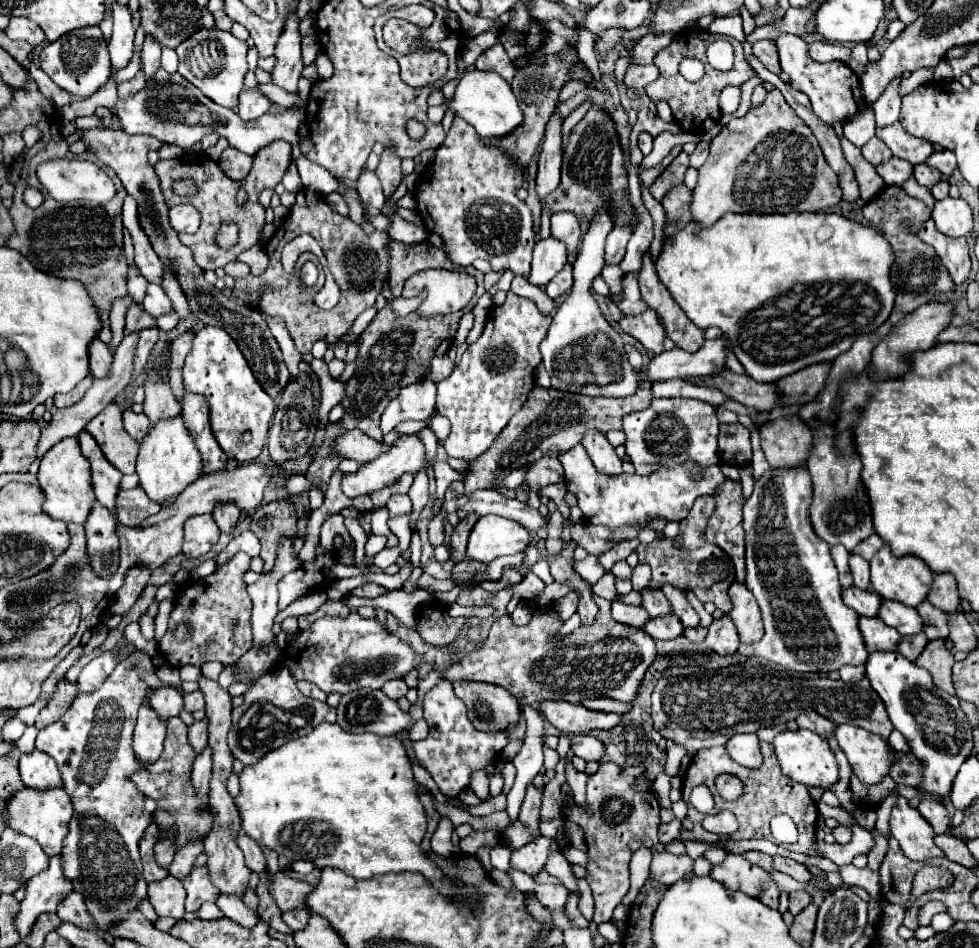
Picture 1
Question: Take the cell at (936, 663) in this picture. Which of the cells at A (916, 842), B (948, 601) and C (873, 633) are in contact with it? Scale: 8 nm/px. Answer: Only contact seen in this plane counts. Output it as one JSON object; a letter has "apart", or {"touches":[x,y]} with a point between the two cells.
{"A":"apart","B":"apart","C":"apart"}

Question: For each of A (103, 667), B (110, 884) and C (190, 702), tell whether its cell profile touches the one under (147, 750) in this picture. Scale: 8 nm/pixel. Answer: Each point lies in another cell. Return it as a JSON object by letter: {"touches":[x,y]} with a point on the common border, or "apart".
{"A":"apart","B":{"touches":[134,730]},"C":"apart"}

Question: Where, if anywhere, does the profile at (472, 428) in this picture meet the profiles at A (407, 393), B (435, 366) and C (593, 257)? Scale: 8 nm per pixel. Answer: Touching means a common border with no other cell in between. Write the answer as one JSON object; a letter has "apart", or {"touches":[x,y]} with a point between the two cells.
{"A":{"touches":[436,397]},"B":{"touches":[449,375]},"C":{"touches":[544,338]}}

